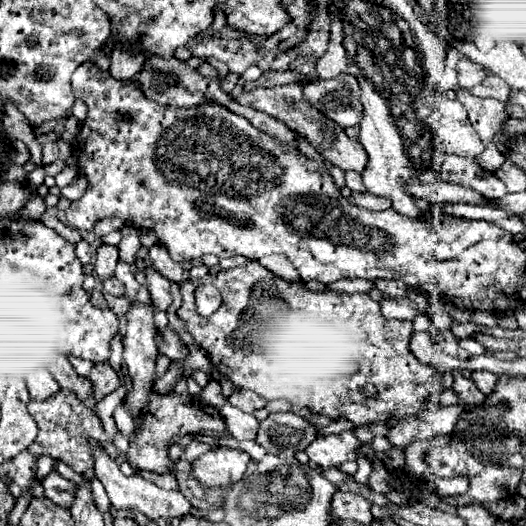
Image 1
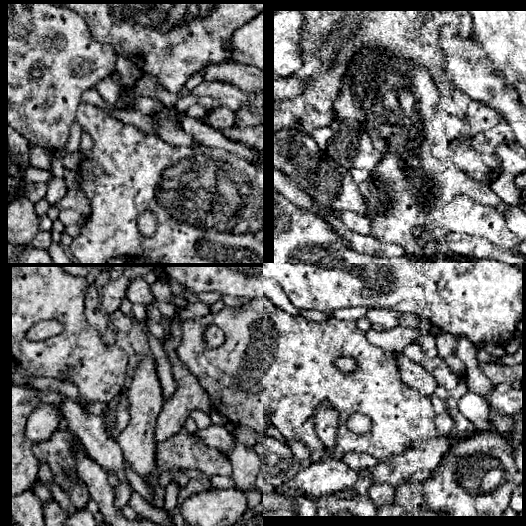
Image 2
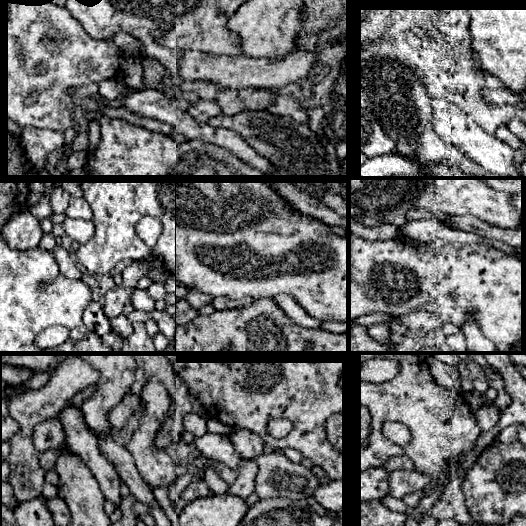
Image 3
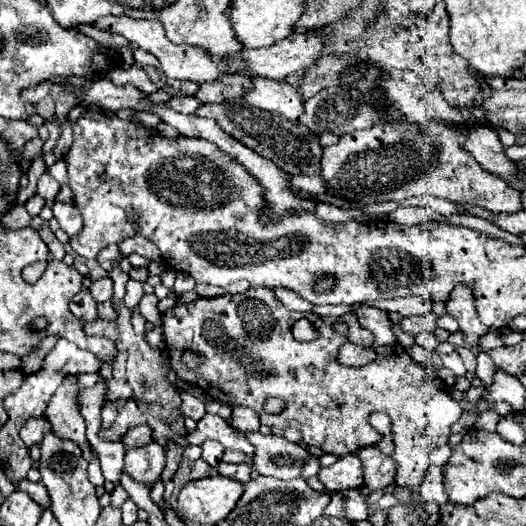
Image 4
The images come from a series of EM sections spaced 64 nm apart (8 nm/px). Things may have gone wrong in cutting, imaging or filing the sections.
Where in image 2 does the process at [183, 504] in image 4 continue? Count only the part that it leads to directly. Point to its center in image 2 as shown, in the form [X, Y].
[215, 511]

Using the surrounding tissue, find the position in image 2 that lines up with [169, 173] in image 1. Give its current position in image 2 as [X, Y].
[170, 210]

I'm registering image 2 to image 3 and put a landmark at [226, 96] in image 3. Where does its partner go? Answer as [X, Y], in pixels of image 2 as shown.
[235, 104]

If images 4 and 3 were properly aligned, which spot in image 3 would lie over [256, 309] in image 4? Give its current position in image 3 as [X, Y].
[265, 326]

